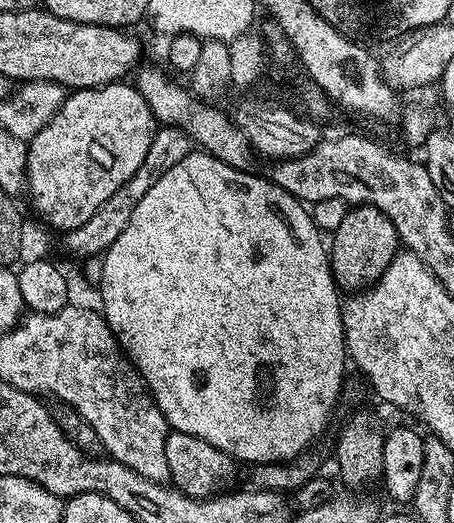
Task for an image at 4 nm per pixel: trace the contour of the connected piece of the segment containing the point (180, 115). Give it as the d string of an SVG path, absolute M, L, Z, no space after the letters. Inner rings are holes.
M139 66L132 83L138 88L140 97L148 101L148 109L152 109L155 120L161 126L179 127L201 150L236 169L249 171L255 166L253 163L254 159L256 160L256 152L253 145L237 122L231 116L229 119L218 105L211 105L196 98L183 84L182 88L176 80L169 79L158 67Z

